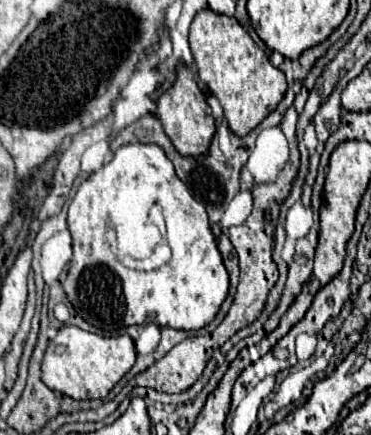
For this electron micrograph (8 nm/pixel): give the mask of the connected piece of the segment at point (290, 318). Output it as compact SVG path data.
M303 291L303 293L295 299L295 303L287 309L287 313L283 315L279 327L275 329L275 341L279 341L283 335L287 335L287 331L289 331L295 323L299 323L299 319L303 319L303 315L305 315L305 313L309 311L309 307L311 307L311 301L313 301L313 295L311 295L309 291Z

